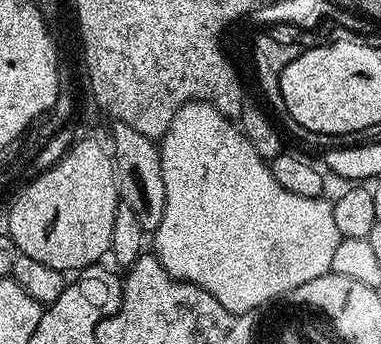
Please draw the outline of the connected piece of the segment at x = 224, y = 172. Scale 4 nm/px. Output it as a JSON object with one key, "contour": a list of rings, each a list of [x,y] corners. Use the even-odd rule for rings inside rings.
{"contour":[[[189,101],[174,115],[168,130],[158,141],[161,171],[163,182],[166,187],[166,209],[163,212],[162,223],[154,232],[156,238],[156,249],[154,256],[166,267],[166,271],[171,277],[176,277],[179,281],[190,281],[193,285],[201,285],[226,311],[231,313],[245,313],[251,309],[259,309],[260,306],[275,302],[276,297],[291,294],[293,289],[302,287],[302,283],[310,283],[310,279],[318,279],[318,275],[327,273],[330,270],[330,259],[334,259],[334,247],[338,247],[340,242],[340,232],[338,227],[334,227],[334,215],[332,214],[332,201],[324,197],[303,197],[294,195],[274,179],[269,162],[260,158],[258,151],[246,139],[246,135],[240,129],[239,124],[233,123],[229,118],[222,116],[207,101]]]}

